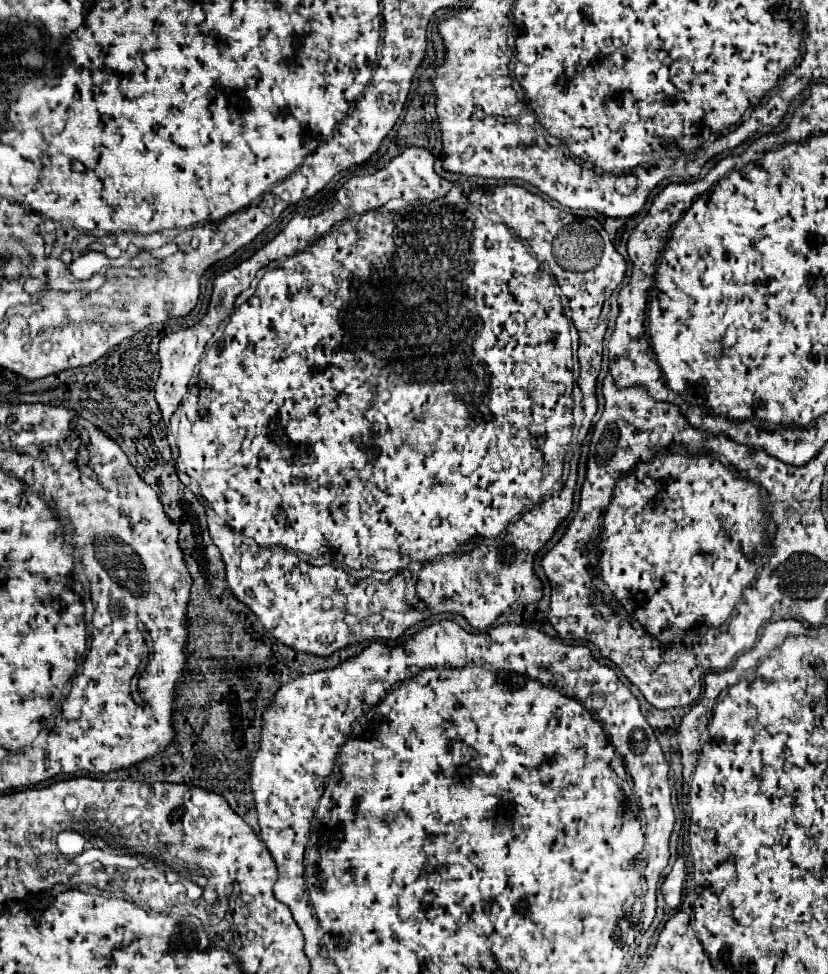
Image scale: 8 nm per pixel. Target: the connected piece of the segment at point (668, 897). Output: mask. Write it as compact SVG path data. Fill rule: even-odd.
M678 858L670 870L670 874L666 876L664 884L662 884L662 894L664 900L670 908L678 908L680 900L682 900L682 884L686 880L686 870L684 870L684 860Z

